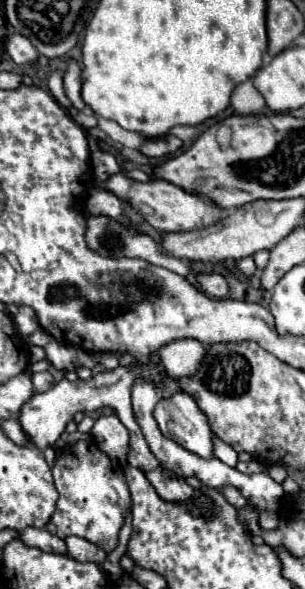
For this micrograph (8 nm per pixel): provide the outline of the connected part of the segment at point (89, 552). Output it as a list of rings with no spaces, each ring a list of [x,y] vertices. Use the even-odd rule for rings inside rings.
[[[65,537],[65,543],[69,547],[69,555],[75,559],[75,561],[93,561],[97,565],[103,565],[103,561],[107,559],[107,553],[95,545],[95,543],[89,543],[81,537]]]

